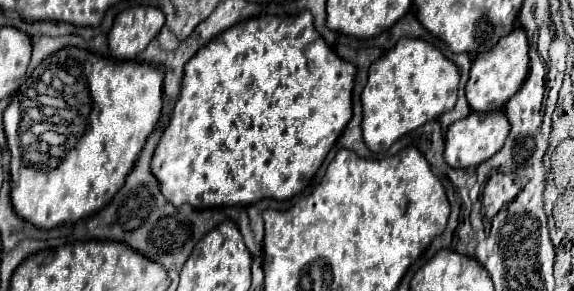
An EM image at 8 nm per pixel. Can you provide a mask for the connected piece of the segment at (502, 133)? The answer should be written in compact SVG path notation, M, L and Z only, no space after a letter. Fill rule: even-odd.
M491 111L491 113L471 113L461 121L455 121L445 135L445 161L449 167L455 169L467 169L467 167L477 167L491 155L495 155L505 139L509 135L509 121L505 119L503 111Z

